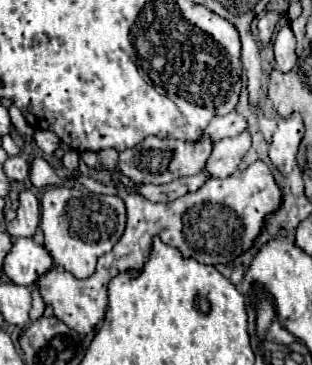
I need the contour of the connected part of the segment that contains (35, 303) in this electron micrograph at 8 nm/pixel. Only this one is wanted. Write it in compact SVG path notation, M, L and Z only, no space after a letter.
M38 282L32 286L32 310L30 310L30 322L38 320L44 312L44 300L40 298L40 292L38 292Z

